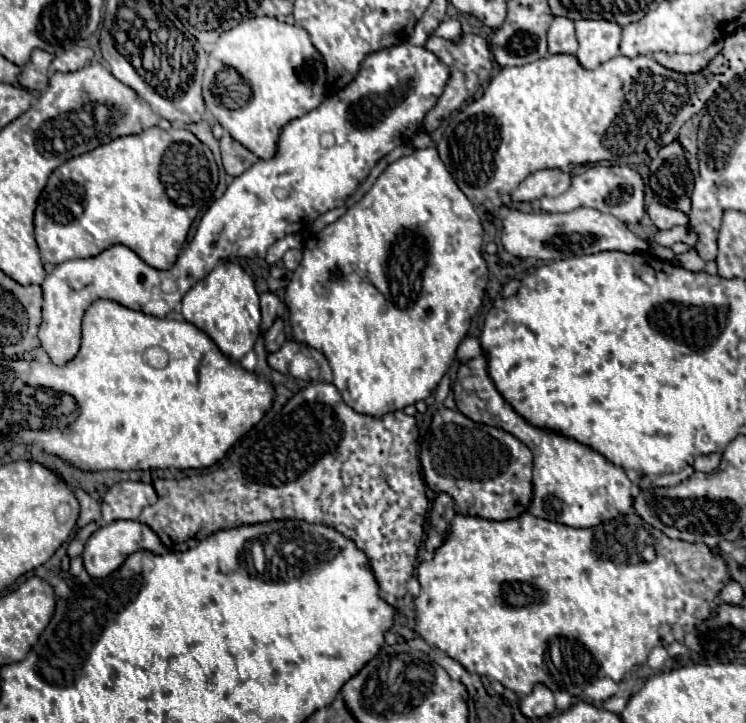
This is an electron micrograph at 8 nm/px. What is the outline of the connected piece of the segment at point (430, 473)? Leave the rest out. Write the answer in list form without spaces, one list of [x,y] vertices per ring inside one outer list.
[[[440,408],[434,412],[430,430],[420,448],[424,480],[434,492],[446,492],[456,500],[458,514],[480,516],[488,520],[508,520],[524,514],[532,502],[532,454],[512,434],[502,428],[472,422],[458,410]]]

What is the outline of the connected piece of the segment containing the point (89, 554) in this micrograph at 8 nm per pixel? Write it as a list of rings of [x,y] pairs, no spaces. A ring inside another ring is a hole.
[[[118,520],[114,524],[106,524],[102,528],[98,528],[86,542],[86,548],[82,552],[82,560],[84,560],[84,568],[92,578],[106,578],[108,574],[112,574],[114,570],[118,570],[124,560],[138,552],[138,550],[150,550],[154,554],[166,554],[168,550],[162,546],[160,538],[146,526],[134,520]]]

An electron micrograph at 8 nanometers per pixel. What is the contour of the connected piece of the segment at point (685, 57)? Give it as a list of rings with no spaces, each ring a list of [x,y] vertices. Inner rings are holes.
[[[714,42],[710,48],[706,48],[700,54],[666,54],[666,52],[656,52],[654,60],[658,64],[662,64],[664,68],[682,72],[682,74],[694,74],[700,72],[702,68],[706,68],[706,64],[710,64],[710,60],[720,54],[724,42]]]

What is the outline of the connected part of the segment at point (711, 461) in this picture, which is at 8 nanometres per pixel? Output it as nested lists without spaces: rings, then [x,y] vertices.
[[[708,454],[708,456],[698,456],[694,462],[696,472],[714,472],[720,464],[720,454]]]

